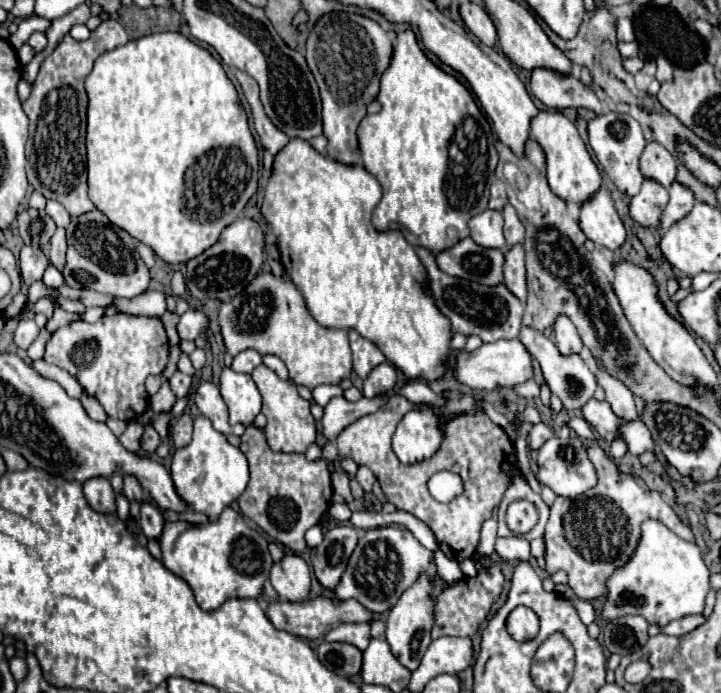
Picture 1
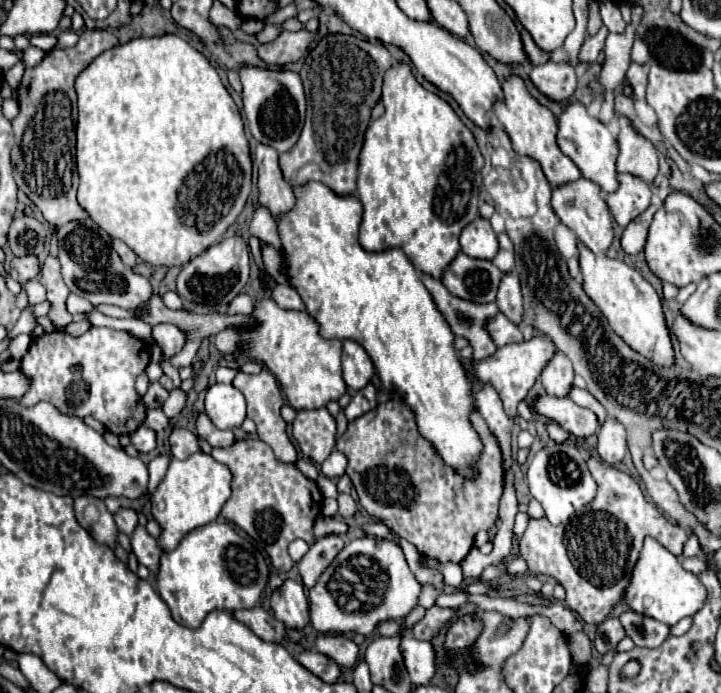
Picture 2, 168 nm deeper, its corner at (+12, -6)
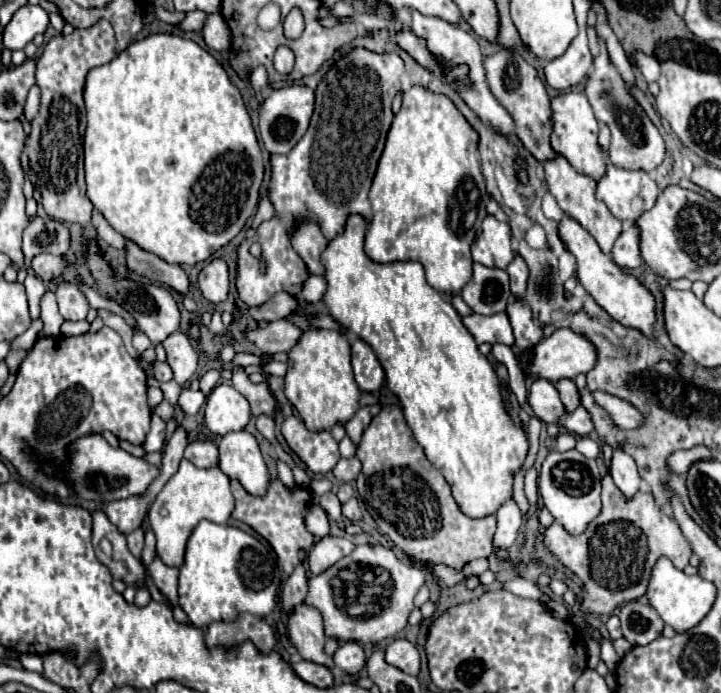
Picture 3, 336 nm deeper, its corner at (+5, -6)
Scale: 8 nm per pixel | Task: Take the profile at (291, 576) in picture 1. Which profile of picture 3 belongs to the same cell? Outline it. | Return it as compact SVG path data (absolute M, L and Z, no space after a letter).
M297 606L295 612L289 616L289 638L303 660L323 664L327 668L335 668L329 654L325 654L325 634L323 634L323 620L315 608L309 606Z

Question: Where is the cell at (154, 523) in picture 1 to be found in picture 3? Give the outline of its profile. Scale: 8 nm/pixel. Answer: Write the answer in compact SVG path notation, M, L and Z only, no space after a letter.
M159 558L153 560L153 564L149 566L149 574L155 582L155 586L159 588L159 592L167 598L169 606L177 606L177 576L179 570L177 568L169 568L165 566Z

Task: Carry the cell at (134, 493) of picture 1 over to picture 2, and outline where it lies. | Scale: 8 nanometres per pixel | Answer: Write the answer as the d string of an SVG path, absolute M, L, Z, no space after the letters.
M120 508L116 514L114 514L114 520L116 520L116 526L118 530L122 530L124 534L132 534L136 524L138 524L138 516L132 508Z

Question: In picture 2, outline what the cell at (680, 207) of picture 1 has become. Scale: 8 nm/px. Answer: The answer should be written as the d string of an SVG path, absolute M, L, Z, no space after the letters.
M654 202L644 214L640 214L636 220L632 220L624 234L622 234L622 248L628 252L628 254L638 254L642 248L644 248L644 242L646 242L646 236L648 236L648 224L652 222L652 216L662 208L660 202Z

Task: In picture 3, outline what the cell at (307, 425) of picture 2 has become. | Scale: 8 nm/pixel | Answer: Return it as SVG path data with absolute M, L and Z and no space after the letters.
M289 416L281 424L287 446L305 462L313 474L327 474L339 462L337 442L329 432L309 432L299 416Z

